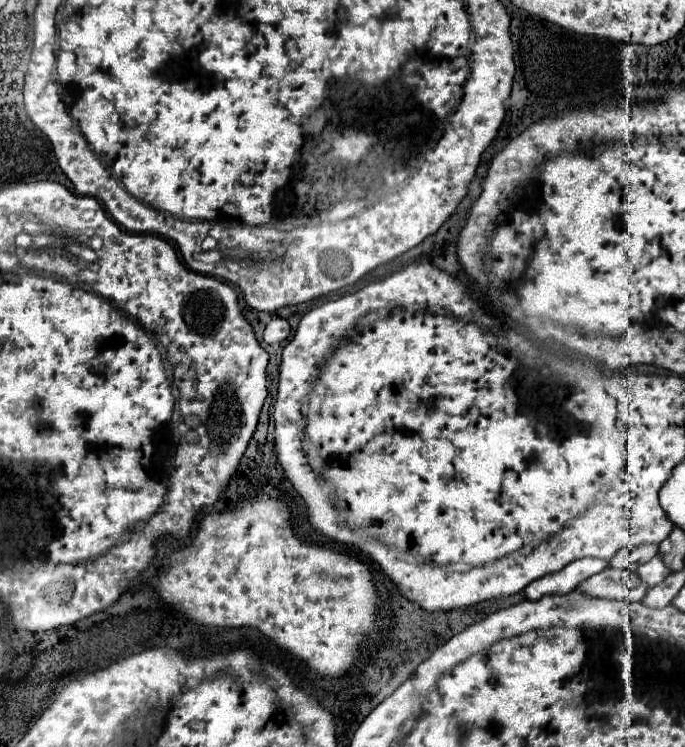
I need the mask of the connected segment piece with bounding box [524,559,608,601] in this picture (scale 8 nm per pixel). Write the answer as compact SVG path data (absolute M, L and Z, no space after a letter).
M578 559L570 565L566 565L562 571L556 571L554 575L546 575L546 577L530 583L524 589L524 595L528 601L536 601L538 597L544 597L544 595L566 595L566 593L574 591L574 587L580 581L600 573L606 567L608 567L608 561L604 561L604 559Z

